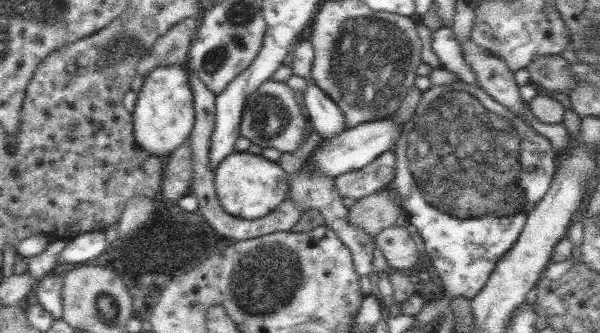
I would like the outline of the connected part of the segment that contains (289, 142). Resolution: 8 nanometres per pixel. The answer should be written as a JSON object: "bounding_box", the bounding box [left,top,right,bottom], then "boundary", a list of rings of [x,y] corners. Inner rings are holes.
{"bounding_box":[240,79,309,153],"boundary":[[[267,79],[259,89],[245,99],[240,135],[262,148],[274,147],[281,153],[294,152],[303,142],[304,132],[308,132],[309,120],[303,116],[301,106],[295,101],[295,92],[287,82]]]}

